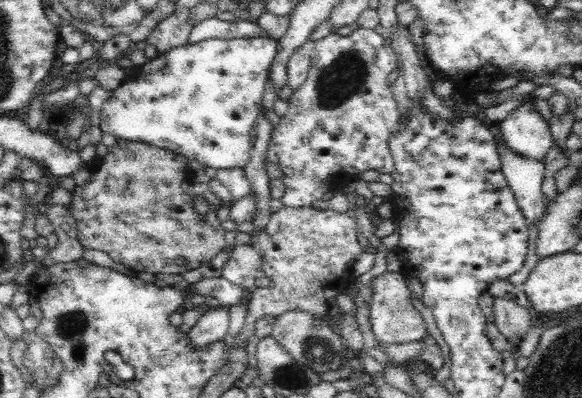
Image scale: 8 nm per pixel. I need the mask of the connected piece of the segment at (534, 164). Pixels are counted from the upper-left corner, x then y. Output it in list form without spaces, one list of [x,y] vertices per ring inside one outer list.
[[[500,122],[487,123],[498,146],[503,175],[514,192],[529,230],[532,225],[542,222],[542,220],[534,220],[539,219],[543,214],[546,215],[546,196],[541,189],[542,180],[544,180],[544,161],[522,156],[509,150],[501,144]]]

